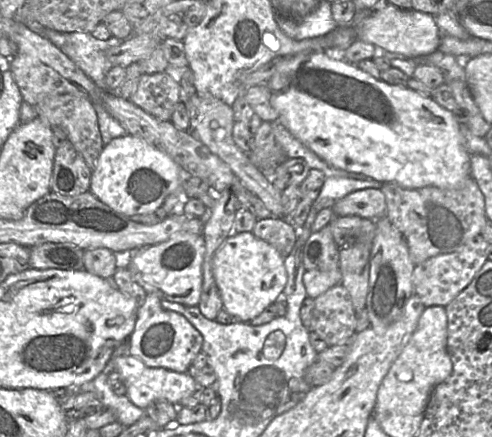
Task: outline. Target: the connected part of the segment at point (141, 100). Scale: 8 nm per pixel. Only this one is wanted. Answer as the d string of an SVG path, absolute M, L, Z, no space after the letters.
M166 72L143 74L130 101L159 120L171 121L177 104L181 102L181 88Z

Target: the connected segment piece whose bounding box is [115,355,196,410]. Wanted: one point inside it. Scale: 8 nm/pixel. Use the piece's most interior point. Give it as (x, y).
(144, 385)

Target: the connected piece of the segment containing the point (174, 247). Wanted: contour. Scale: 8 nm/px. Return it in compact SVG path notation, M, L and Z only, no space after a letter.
M178 233L166 241L131 252L128 266L133 278L147 294L154 293L168 301L196 306L203 283L202 263L205 251L202 234Z

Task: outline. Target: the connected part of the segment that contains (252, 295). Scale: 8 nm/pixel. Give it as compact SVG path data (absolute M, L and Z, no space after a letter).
M232 232L216 250L212 271L223 308L234 320L243 323L249 323L280 297L287 282L284 258L252 232Z

